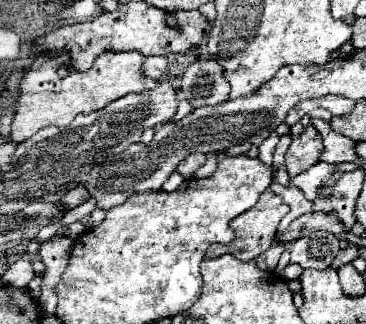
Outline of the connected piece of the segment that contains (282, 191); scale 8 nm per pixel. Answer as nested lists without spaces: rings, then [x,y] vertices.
[[[272,181],[270,189],[279,196],[282,196],[284,203],[290,206],[290,211],[282,221],[280,221],[280,227],[278,227],[278,235],[282,235],[286,231],[286,227],[304,213],[311,212],[313,209],[313,203],[308,201],[302,191],[294,186],[283,186],[275,181]]]

